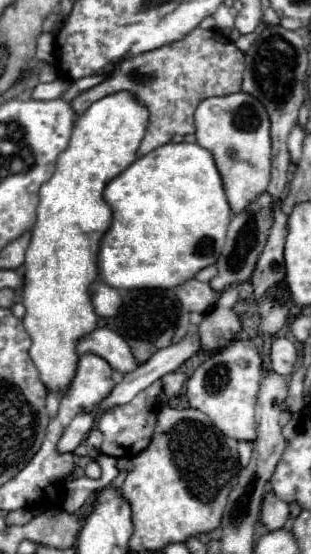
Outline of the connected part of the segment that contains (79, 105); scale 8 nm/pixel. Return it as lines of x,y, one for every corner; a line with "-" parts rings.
196,28
192,30
192,34
184,36
178,42
120,62
102,84
76,96
72,100
72,106
78,114
82,114
92,102
96,102
96,98
104,98
104,94
114,94
120,90
132,92
150,110
150,130
146,130
146,136
138,150
138,156
144,156
154,148
170,142
174,134
192,134
192,116
196,106
206,98
238,92
242,86
242,72
244,54
234,46
232,40
226,40
218,30

